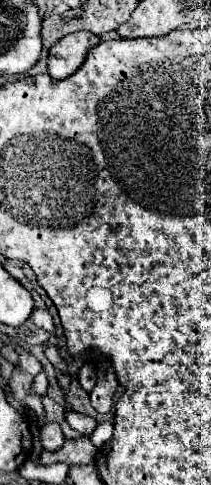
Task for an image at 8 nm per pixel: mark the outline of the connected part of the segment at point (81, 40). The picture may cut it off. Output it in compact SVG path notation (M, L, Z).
M77 31L65 35L49 49L49 57L47 57L49 75L53 79L65 79L73 75L83 65L89 49L93 49L99 43L101 39L89 31Z

